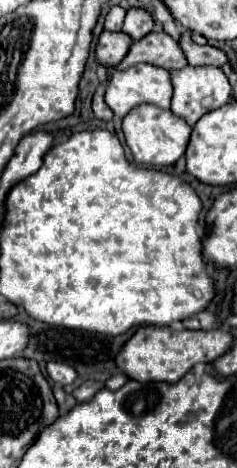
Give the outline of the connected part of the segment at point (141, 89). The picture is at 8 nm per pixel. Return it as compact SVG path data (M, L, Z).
M136 64L126 70L114 68L114 66L104 66L106 70L106 94L104 100L112 108L116 116L126 116L134 106L142 102L156 104L160 108L170 108L170 98L172 98L172 84L170 84L170 72L164 68L158 68L154 64Z

